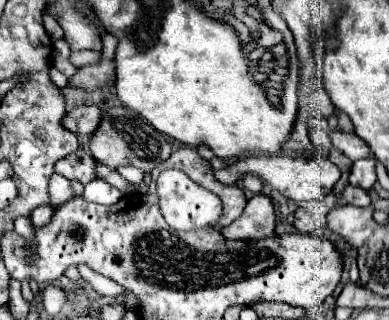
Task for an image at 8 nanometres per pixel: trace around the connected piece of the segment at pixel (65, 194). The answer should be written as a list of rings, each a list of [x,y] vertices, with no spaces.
[[[54,174],[50,178],[50,198],[52,198],[52,206],[56,204],[64,204],[72,198],[72,188],[70,188],[70,182],[64,180],[64,176],[60,174]]]

